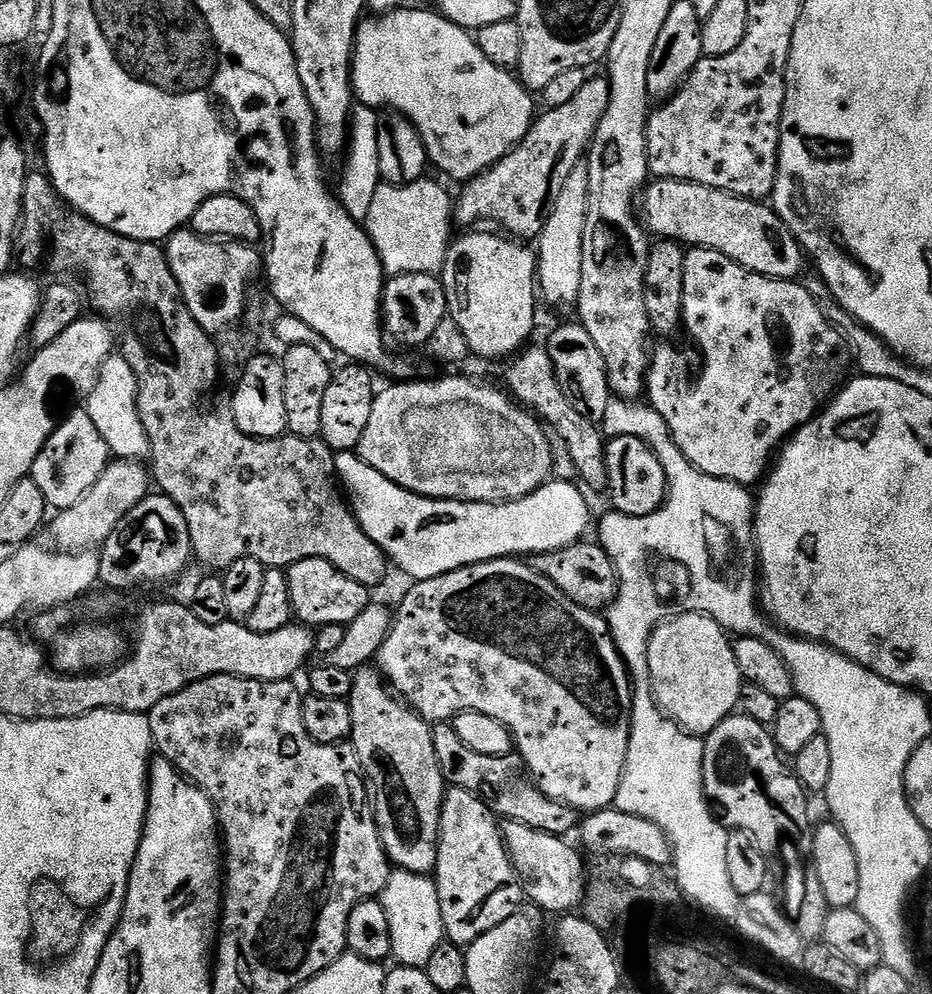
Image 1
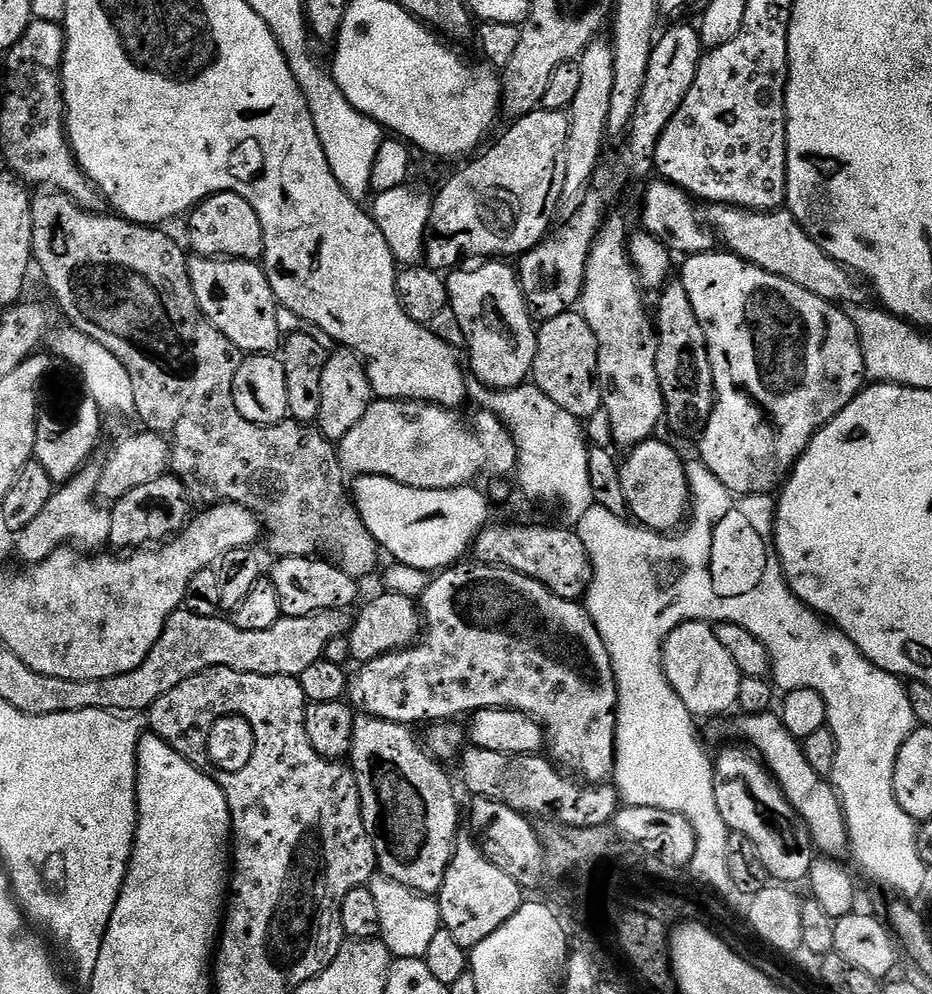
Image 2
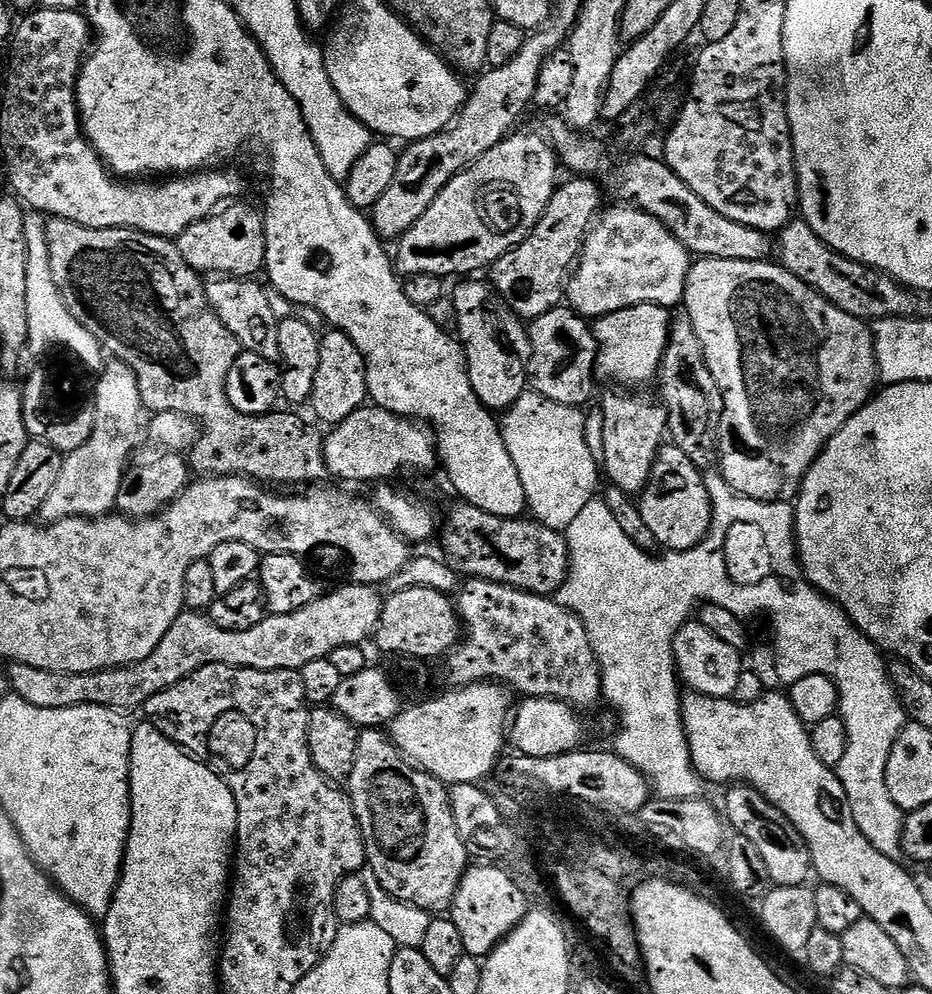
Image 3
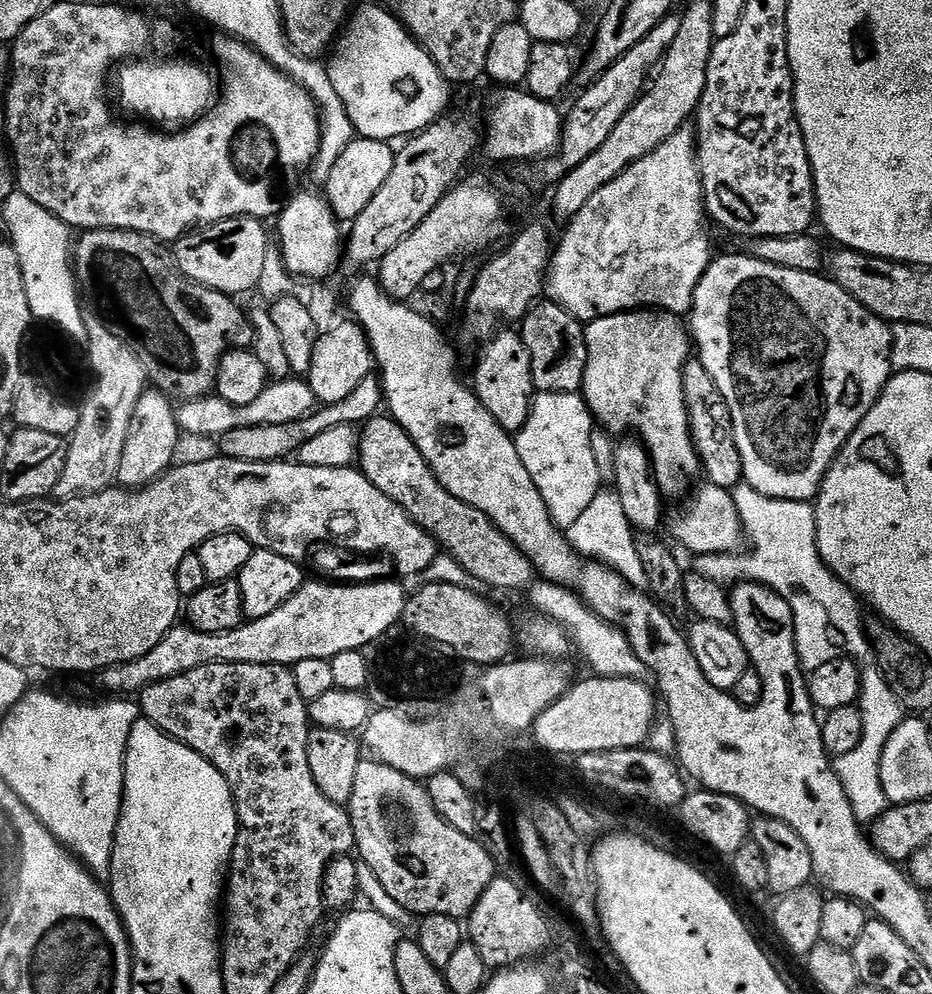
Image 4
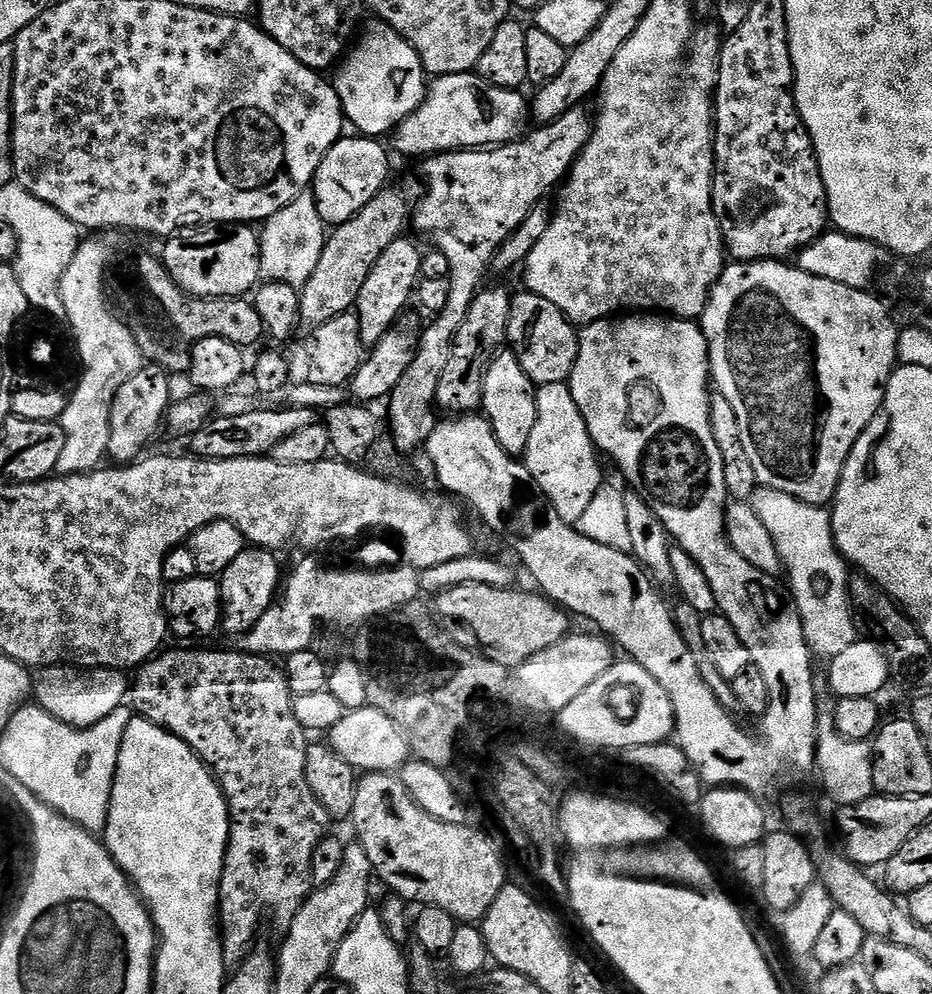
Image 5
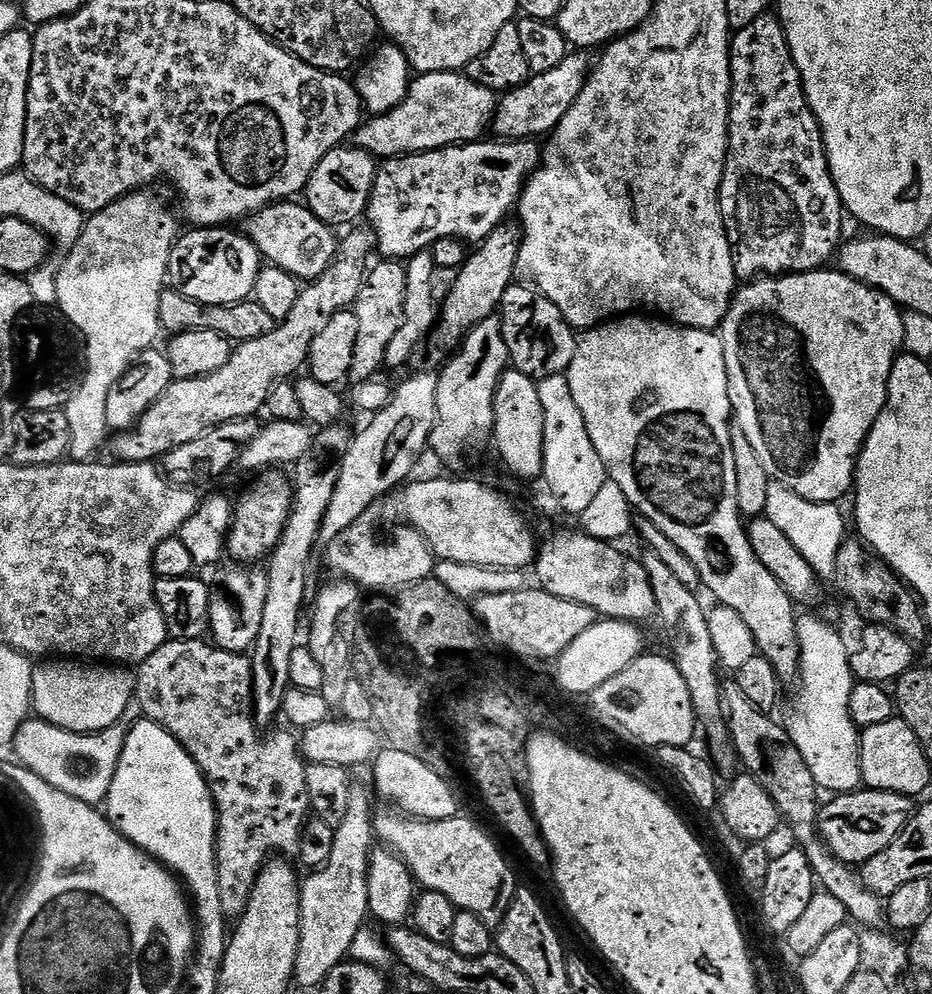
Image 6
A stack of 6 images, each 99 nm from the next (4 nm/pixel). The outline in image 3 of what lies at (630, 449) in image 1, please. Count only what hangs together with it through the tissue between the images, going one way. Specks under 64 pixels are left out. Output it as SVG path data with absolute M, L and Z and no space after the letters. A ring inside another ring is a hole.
M674 446L661 448L648 485L638 500L642 518L654 533L659 547L670 552L685 552L704 541L712 525L712 499L704 485L705 473L696 468Z

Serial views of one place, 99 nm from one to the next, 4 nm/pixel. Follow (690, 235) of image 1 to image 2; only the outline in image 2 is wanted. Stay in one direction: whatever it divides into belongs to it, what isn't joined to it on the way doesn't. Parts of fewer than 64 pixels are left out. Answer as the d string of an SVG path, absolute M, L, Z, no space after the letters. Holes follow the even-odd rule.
M708 204L706 210L707 227L733 256L740 256L747 264L786 278L794 282L794 286L802 286L802 290L810 290L810 294L818 294L818 298L831 304L860 306L865 303L864 292L856 285L857 277L827 256L822 246L802 230L791 212L750 212L747 208L731 208L729 204Z

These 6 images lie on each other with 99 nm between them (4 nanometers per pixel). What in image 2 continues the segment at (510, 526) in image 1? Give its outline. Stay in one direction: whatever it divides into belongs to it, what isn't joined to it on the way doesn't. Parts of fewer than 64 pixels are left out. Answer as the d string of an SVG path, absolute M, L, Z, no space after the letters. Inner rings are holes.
M358 476L351 481L350 495L360 512L362 522L366 522L366 530L376 539L385 553L392 555L397 564L414 566L414 570L422 570L429 574L439 573L452 567L461 559L464 551L471 549L476 543L476 535L487 528L493 519L489 497L484 496L476 486L463 488L447 488L446 490L422 490L402 486L389 476Z

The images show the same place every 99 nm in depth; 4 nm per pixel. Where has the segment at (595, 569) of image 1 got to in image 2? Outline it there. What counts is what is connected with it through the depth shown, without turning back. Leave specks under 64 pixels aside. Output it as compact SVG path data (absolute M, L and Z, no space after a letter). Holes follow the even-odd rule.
M489 523L476 535L475 563L526 574L526 578L542 582L542 586L558 594L558 598L583 601L592 581L592 563L590 554L586 554L586 546L582 546L579 531L568 526L542 528L538 524L516 524L513 528L507 528L504 524L496 523Z

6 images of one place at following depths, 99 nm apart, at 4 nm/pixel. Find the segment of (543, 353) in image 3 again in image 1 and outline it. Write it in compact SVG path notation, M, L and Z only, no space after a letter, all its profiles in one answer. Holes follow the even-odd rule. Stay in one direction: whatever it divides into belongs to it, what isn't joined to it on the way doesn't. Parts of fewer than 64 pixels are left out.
M579 322L564 324L553 330L552 337L546 341L546 347L554 364L558 386L562 388L562 394L570 398L570 406L574 406L574 410L578 410L578 414L585 418L603 422L606 406L614 399L614 393L608 384L606 362L598 351L598 346L594 346L590 334L586 334Z

